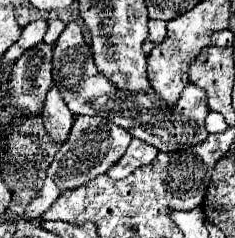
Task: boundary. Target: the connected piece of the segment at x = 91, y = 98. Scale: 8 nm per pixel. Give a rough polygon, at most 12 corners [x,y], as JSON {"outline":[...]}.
{"outline":[[81,26],[53,48],[69,110],[107,116],[161,152],[201,144],[207,94],[189,83],[175,108],[119,92],[93,64]]}

